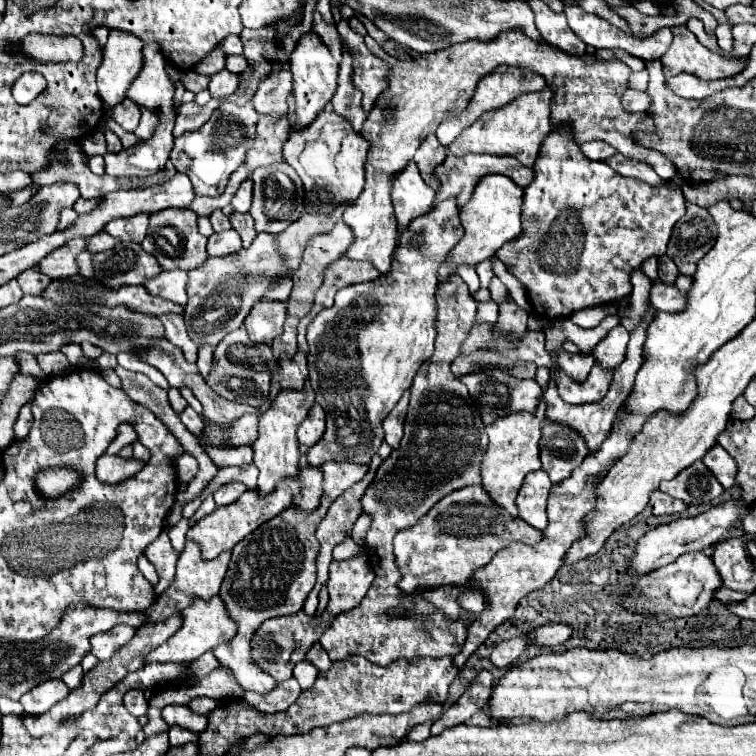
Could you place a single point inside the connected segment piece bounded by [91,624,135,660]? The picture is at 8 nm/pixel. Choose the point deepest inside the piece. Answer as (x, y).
(103, 646)

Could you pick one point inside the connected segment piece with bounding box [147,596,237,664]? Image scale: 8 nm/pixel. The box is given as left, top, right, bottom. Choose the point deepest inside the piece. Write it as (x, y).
(205, 624)

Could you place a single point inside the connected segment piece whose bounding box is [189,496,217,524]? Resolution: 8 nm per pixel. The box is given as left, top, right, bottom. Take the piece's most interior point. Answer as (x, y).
(208, 506)

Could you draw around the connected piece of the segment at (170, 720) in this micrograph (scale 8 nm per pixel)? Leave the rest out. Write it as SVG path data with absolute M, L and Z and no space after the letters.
M186 705L166 706L162 709L161 715L169 727L178 726L195 734L204 731L208 724L206 716L192 713Z

